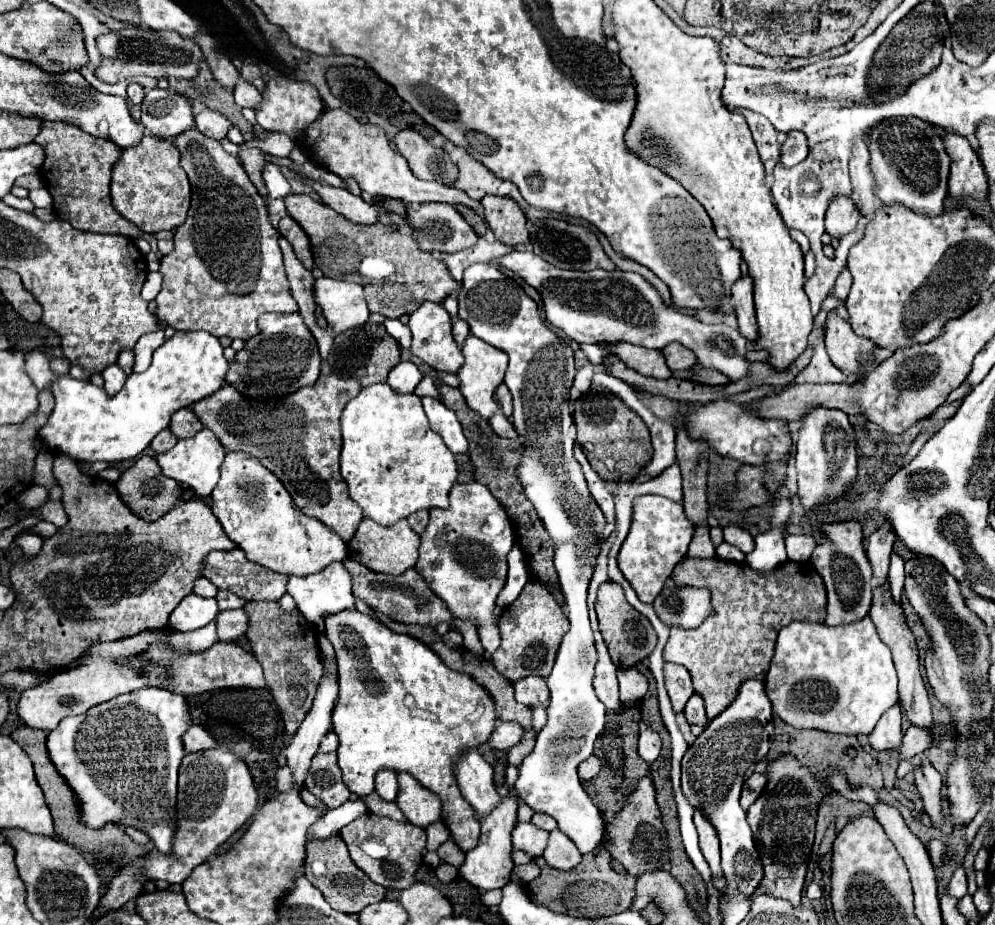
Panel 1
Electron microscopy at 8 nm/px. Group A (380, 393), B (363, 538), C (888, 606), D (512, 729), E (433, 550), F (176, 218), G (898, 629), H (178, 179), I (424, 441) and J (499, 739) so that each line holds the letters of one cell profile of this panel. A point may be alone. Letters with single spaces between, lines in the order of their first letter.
A I
B
C G
D J
E
F H

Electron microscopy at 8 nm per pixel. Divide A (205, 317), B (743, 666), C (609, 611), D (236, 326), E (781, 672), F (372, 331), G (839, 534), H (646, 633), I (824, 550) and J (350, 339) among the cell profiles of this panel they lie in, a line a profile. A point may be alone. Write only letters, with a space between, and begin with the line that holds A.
A D
B
C H
E
F J
G I

